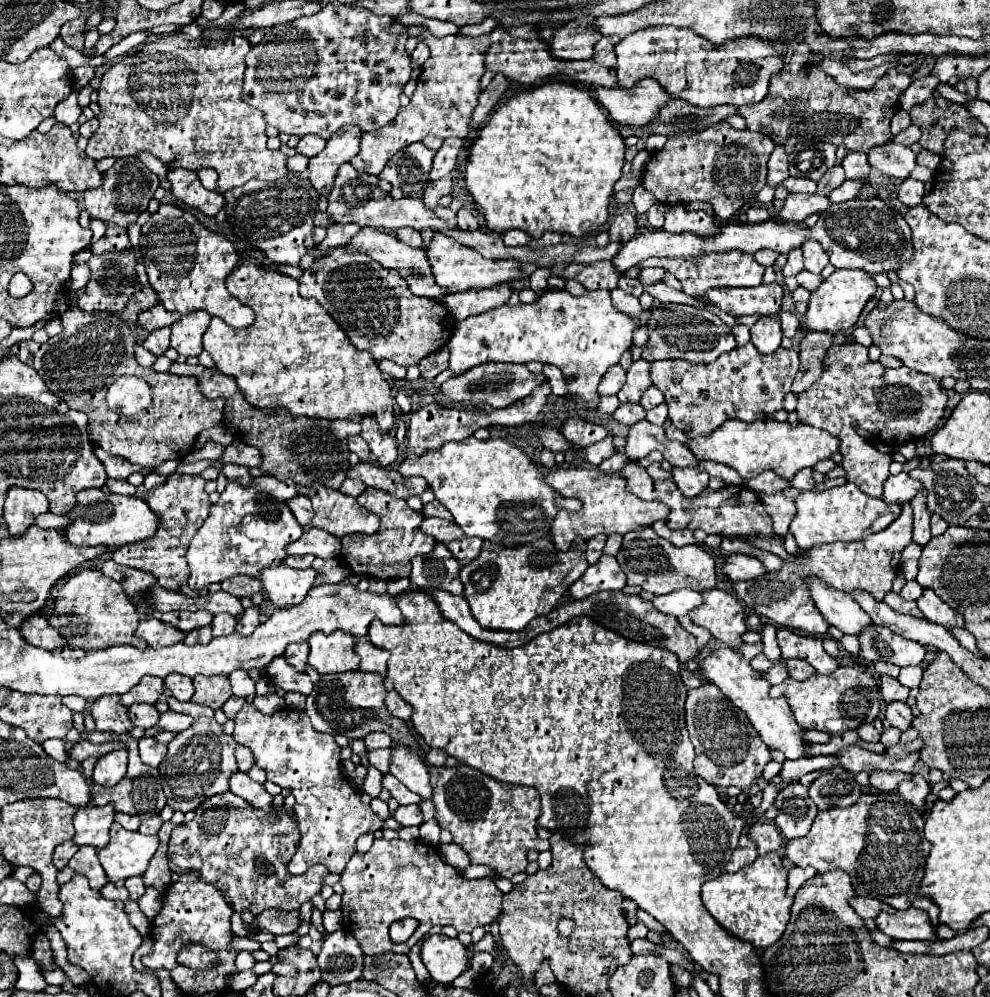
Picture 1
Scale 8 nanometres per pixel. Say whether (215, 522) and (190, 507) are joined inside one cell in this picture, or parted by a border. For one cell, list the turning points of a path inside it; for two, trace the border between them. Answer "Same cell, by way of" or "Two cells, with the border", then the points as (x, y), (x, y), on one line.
Two cells, with the border (187, 581), (189, 567), (186, 553), (188, 552), (190, 541), (194, 538), (196, 531), (204, 524), (206, 517), (209, 515), (210, 507), (213, 504)

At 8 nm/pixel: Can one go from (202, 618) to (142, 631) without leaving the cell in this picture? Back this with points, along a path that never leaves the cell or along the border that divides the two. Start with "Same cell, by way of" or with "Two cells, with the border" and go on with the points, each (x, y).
Two cells, with the border (156, 615), (157, 618), (159, 618), (160, 621), (162, 621), (162, 623), (172, 625), (173, 628), (179, 629), (181, 632), (184, 632), (186, 634)

